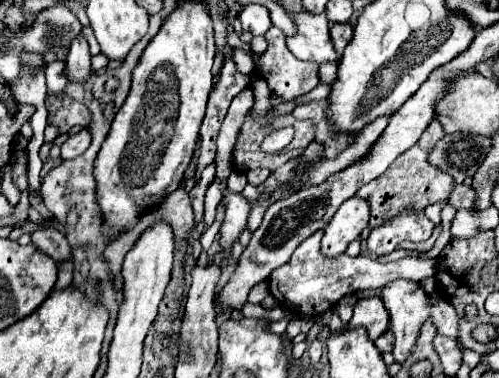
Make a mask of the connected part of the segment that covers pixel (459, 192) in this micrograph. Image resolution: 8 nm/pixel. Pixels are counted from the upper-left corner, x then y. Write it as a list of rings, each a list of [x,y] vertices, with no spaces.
[[[456,185],[452,191],[452,197],[448,197],[448,203],[456,209],[474,209],[476,207],[476,193],[468,185]]]

